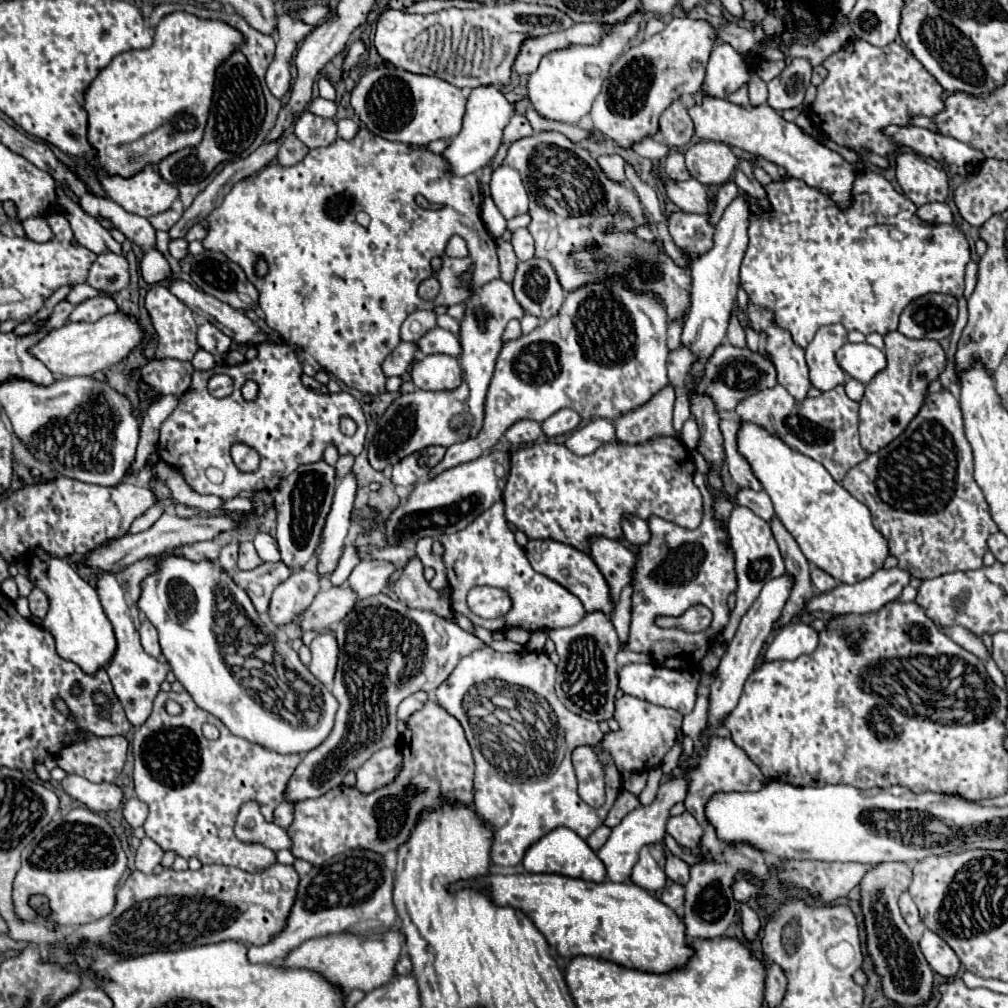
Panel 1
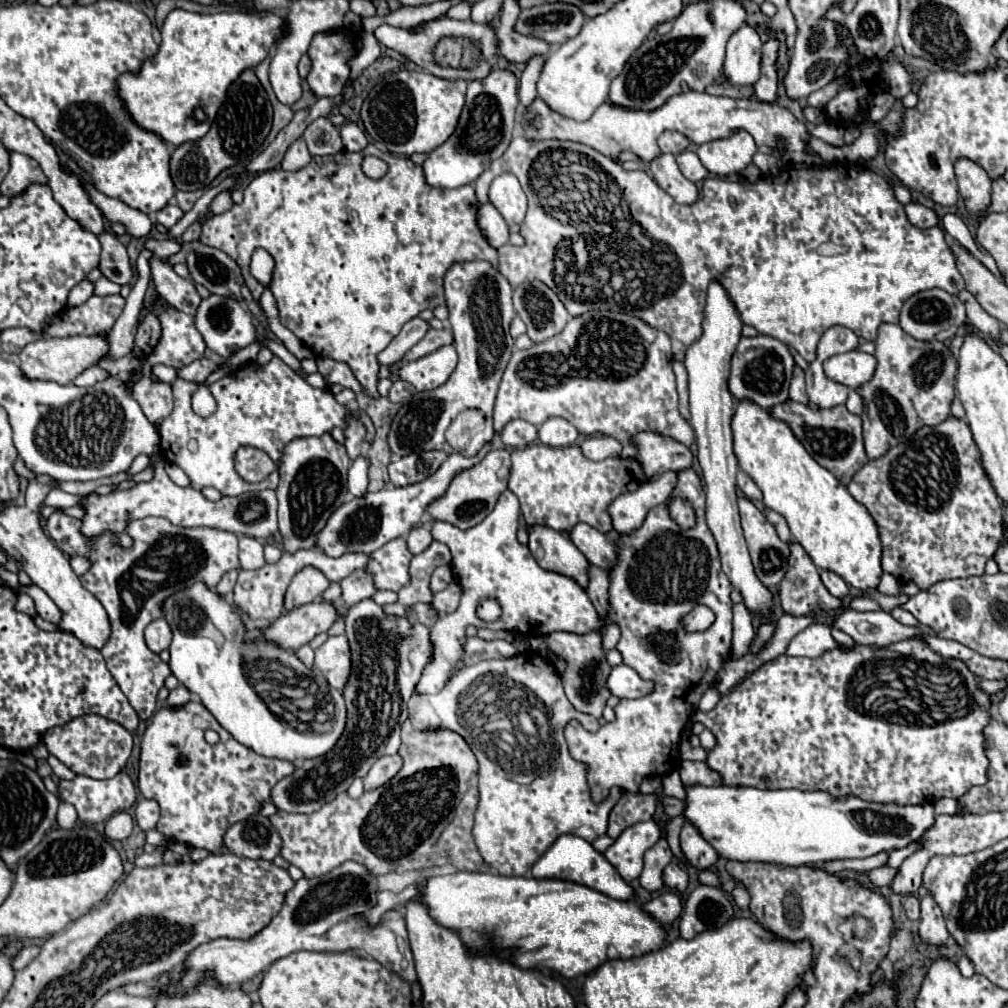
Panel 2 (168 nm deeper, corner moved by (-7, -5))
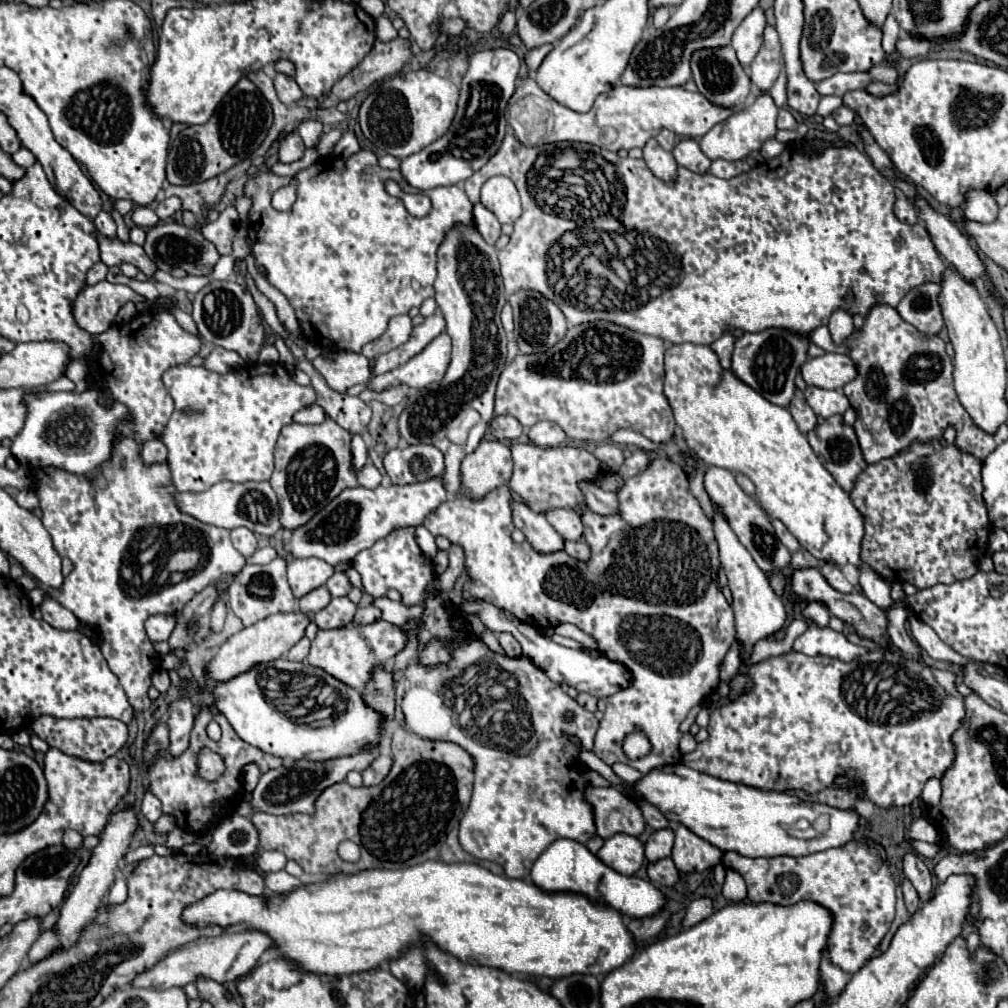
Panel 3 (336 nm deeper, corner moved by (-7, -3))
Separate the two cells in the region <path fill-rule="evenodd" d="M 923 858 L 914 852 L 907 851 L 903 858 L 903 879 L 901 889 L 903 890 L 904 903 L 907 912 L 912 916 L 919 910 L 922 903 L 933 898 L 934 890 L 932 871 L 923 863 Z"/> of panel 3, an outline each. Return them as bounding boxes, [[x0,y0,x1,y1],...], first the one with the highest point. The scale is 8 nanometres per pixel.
[[901,851,936,903],[900,877,921,916]]

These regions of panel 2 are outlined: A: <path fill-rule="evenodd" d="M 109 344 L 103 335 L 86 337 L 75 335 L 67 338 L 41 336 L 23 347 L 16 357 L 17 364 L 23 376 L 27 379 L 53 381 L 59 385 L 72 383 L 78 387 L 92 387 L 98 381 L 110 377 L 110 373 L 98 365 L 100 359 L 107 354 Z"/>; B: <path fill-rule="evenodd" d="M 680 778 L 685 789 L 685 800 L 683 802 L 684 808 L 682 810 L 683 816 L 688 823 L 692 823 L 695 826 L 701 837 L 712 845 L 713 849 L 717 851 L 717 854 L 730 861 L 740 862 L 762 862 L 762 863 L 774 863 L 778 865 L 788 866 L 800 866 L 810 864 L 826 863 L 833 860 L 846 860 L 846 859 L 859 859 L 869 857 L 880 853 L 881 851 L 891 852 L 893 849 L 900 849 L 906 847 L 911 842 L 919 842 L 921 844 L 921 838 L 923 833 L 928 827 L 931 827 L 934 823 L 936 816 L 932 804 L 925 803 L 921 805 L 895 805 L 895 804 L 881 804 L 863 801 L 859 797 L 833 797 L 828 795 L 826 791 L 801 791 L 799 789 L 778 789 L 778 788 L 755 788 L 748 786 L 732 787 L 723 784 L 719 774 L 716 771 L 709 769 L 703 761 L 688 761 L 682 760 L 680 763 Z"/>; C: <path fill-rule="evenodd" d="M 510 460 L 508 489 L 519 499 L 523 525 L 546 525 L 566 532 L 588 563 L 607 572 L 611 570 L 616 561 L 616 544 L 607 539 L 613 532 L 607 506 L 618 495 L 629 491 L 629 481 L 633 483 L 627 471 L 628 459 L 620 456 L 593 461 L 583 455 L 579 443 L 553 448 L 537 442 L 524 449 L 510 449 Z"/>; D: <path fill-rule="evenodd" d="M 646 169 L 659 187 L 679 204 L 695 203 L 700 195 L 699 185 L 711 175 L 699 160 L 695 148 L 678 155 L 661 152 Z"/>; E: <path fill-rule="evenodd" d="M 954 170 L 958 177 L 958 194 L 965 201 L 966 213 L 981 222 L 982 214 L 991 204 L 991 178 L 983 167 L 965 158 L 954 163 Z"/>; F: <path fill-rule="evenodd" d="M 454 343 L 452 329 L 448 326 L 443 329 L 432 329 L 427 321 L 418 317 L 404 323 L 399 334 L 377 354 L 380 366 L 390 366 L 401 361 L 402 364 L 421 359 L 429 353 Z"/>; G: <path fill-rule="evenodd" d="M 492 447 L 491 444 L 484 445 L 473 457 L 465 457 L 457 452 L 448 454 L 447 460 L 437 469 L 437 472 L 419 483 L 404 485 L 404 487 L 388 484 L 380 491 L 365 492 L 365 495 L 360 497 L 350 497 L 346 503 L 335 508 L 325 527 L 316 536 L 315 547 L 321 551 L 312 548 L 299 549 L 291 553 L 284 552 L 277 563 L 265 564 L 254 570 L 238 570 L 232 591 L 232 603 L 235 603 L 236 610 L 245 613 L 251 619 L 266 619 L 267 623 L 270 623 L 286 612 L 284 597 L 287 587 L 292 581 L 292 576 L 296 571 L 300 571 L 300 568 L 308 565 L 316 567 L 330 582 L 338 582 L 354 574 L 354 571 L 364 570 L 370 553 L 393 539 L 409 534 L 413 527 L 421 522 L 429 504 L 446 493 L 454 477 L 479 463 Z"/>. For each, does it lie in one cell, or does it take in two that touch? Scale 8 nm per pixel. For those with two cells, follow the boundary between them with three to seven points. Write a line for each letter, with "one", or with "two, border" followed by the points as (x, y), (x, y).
A: two, border (97, 364), (85, 368), (72, 382)
B: two, border (722, 784), (705, 785), (696, 783), (684, 786)
C: two, border (567, 533), (577, 522), (584, 521), (607, 535)
D: two, border (676, 155), (675, 162), (678, 169), (698, 185)
E: one
F: two, border (429, 327), (415, 344), (401, 360)
G: two, border (321, 551), (331, 557), (339, 556), (346, 552), (365, 552), (368, 555)

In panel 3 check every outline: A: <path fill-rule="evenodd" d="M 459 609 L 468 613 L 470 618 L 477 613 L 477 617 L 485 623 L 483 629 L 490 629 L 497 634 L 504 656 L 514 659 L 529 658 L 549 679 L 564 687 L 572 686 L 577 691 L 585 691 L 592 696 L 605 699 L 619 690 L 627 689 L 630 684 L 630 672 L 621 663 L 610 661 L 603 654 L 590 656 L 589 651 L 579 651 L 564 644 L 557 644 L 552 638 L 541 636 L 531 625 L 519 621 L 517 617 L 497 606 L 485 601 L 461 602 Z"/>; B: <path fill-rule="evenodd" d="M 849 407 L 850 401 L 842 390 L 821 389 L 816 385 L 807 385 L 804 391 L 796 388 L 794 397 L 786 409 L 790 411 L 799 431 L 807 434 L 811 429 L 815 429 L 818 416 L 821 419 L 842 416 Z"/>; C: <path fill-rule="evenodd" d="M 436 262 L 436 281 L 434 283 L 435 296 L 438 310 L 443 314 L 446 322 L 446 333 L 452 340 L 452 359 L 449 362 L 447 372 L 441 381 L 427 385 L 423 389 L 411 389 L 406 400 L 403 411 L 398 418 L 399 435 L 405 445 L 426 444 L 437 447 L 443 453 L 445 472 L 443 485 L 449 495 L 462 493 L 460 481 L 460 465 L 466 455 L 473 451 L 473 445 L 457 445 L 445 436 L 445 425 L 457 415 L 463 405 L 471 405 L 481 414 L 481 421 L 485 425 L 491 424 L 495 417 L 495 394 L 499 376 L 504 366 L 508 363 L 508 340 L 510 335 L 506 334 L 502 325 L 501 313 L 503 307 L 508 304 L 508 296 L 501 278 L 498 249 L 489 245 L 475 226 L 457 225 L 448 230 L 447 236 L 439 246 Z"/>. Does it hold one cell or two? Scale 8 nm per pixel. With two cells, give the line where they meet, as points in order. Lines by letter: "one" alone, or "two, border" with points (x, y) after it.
A: two, border (497, 635), (503, 631), (508, 632), (520, 646), (523, 656)
B: two, border (804, 391), (804, 399), (818, 415)
C: one

